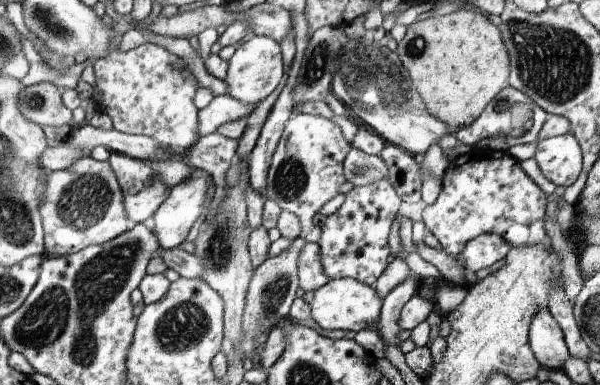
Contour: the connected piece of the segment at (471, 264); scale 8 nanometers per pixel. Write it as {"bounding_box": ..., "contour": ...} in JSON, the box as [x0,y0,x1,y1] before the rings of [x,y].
{"bounding_box":[462,233,511,270],"contour":[[[490,233],[480,235],[474,240],[470,240],[466,244],[466,248],[462,250],[462,258],[464,258],[465,270],[486,270],[492,264],[500,262],[510,252],[511,246],[498,236],[498,234]]]}

